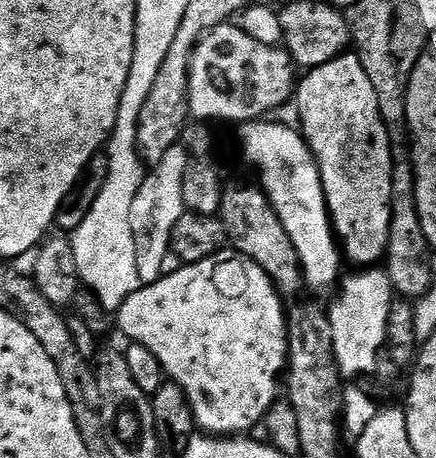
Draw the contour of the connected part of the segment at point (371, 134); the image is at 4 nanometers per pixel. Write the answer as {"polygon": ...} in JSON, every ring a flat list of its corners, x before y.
{"polygon":[[344,53,336,57,332,63,326,63,320,67,310,68,307,75,298,80,297,99,299,95,299,119,303,122,301,134,307,141,307,148,313,153,315,163,319,166,319,176,323,186,323,195,327,198,327,213,331,220,332,228,337,236,337,242,341,248,342,254,347,255,355,265,375,265,375,263,384,258,387,253,387,242,389,241,389,221,391,220,391,142,385,129,385,121,381,121,381,113,377,109,377,93,373,93,373,85,369,82,368,75,361,65,358,54]]}

